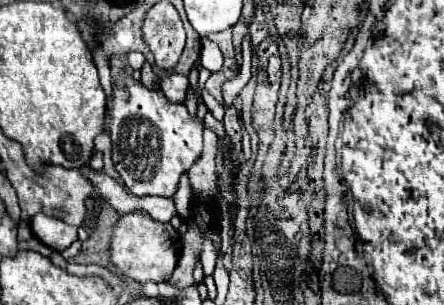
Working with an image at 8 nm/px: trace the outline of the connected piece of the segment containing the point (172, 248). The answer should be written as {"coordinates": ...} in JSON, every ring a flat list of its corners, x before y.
{"coordinates":[[130,213,118,219,110,239,110,271,134,283,168,281,178,265,182,241,170,223,160,223,144,213]]}

